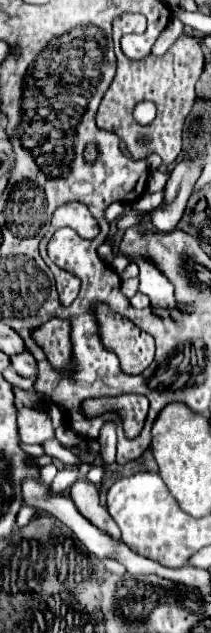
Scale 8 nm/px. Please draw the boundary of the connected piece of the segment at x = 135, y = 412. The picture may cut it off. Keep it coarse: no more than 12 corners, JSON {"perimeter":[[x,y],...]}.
{"perimeter":[[139,394],[85,400],[89,416],[119,412],[125,434],[135,438],[149,400]]}

